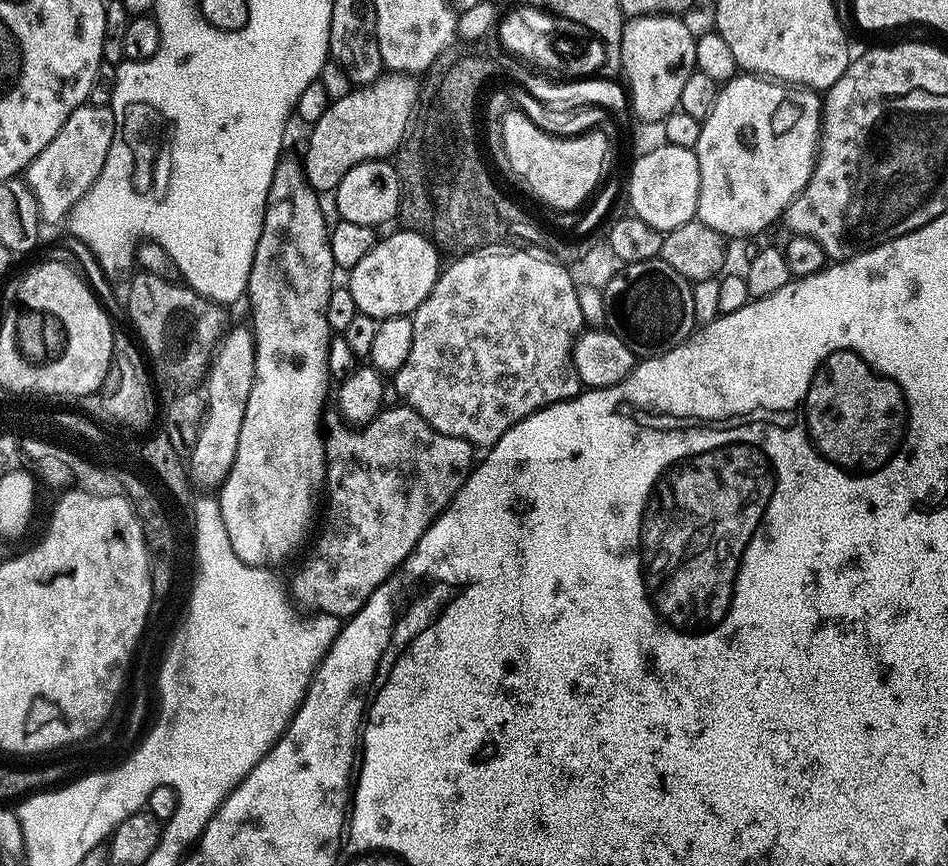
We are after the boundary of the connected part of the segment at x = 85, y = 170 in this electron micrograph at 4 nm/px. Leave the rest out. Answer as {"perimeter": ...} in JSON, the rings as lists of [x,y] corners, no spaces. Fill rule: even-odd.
{"perimeter":[[[83,104],[54,134],[50,146],[38,154],[26,169],[26,183],[34,194],[45,225],[56,224],[65,219],[73,206],[90,190],[92,183],[102,174],[106,154],[110,154],[110,142],[114,138],[116,119],[111,107],[103,108],[93,104]]]}

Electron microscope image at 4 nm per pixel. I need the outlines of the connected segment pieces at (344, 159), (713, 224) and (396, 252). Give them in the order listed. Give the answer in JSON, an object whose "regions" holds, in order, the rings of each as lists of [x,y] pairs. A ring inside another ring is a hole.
{"regions":[[[[381,74],[373,84],[353,87],[351,92],[337,96],[329,103],[326,114],[322,114],[322,118],[311,125],[306,147],[303,149],[305,152],[302,152],[304,173],[317,193],[325,194],[324,192],[331,193],[335,190],[354,165],[367,160],[382,160],[397,151],[405,133],[409,131],[410,121],[414,116],[412,111],[416,108],[416,84],[412,80],[415,79],[408,74]]],[[[737,74],[732,80],[727,81],[720,89],[718,102],[714,102],[714,110],[710,110],[708,117],[701,123],[698,142],[694,149],[698,158],[698,170],[700,171],[700,197],[696,207],[698,219],[706,226],[718,230],[726,238],[732,238],[732,236],[752,238],[756,236],[755,232],[770,227],[775,220],[777,223],[783,217],[784,211],[788,209],[788,205],[791,204],[793,198],[807,186],[808,180],[812,176],[812,167],[816,165],[816,153],[820,138],[821,115],[822,100],[815,91],[801,90],[799,87],[789,86],[783,82],[773,82],[771,79],[755,74]]],[[[399,231],[385,240],[384,237],[377,239],[370,254],[347,273],[346,287],[354,298],[356,311],[378,321],[415,312],[430,294],[442,271],[441,253],[425,233]]]]}

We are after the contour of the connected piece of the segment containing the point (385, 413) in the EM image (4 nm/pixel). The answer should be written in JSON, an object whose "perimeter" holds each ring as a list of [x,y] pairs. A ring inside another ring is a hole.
{"perimeter":[[[388,406],[372,421],[359,430],[348,427],[343,420],[333,418],[327,421],[324,436],[324,462],[326,465],[326,500],[336,516],[336,523],[328,523],[316,540],[312,557],[304,564],[300,576],[308,588],[296,592],[297,601],[313,604],[313,609],[329,612],[331,616],[351,618],[364,595],[374,594],[382,582],[403,564],[418,546],[422,534],[448,509],[449,502],[456,497],[456,491],[464,485],[468,473],[474,467],[473,445],[462,438],[442,434],[407,406]],[[346,536],[352,536],[352,546],[346,543]],[[362,568],[368,568],[368,584],[363,588]]]}

